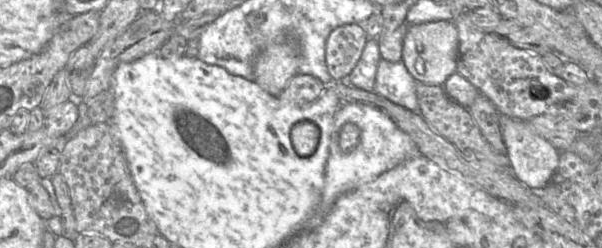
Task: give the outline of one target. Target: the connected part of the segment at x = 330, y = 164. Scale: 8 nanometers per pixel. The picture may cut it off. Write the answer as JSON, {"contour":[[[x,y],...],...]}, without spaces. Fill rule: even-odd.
{"contour":[[[340,103],[334,117],[334,131],[330,142],[330,155],[327,161],[325,185],[322,194],[322,206],[329,209],[337,198],[362,185],[375,180],[399,164],[421,155],[412,139],[384,112],[364,103]],[[346,123],[352,123],[359,129],[354,147],[344,152],[339,146],[339,133]]]}

